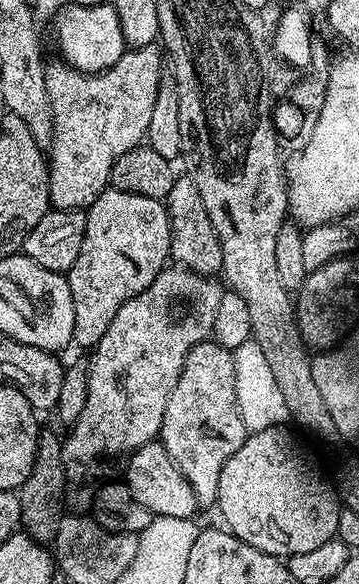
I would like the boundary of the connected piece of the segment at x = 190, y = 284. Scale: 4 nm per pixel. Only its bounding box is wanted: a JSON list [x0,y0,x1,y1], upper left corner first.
[62,265,223,511]

